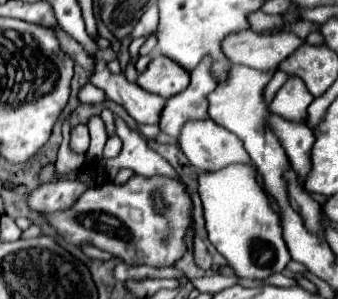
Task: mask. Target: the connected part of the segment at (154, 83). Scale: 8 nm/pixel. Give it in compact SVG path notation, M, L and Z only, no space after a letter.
M154 56L136 82L146 92L158 94L162 98L172 98L188 86L190 74L182 72L182 68L170 58Z

